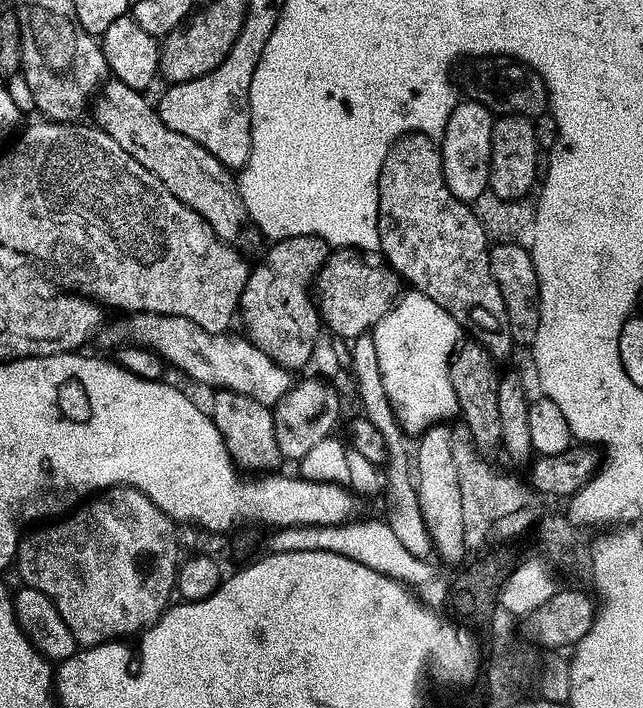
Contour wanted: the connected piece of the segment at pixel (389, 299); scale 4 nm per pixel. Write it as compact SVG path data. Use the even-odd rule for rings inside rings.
M350 248L333 251L314 285L318 293L320 315L327 331L333 337L341 336L347 342L362 338L379 327L402 296L400 277L387 266L375 268L368 260L371 259Z

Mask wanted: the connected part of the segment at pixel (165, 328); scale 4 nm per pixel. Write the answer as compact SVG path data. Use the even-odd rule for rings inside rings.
M137 312L120 320L117 324L105 323L98 333L98 341L104 348L119 350L128 345L148 349L167 362L185 372L196 384L205 384L211 390L227 390L240 396L249 396L262 406L275 409L287 398L294 387L293 373L278 366L251 340L225 334L210 334L202 330L190 318L159 316L149 312Z

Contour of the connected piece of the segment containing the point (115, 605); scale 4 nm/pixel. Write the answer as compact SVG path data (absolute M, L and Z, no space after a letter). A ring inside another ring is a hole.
M109 488L103 494L89 499L83 505L83 508L84 512L76 510L67 518L61 519L57 523L61 523L57 528L44 528L41 532L34 533L33 536L25 535L20 541L20 552L16 556L16 563L14 565L15 571L20 571L21 578L25 580L23 583L27 587L40 591L46 598L51 600L57 608L58 614L65 620L66 626L74 634L74 638L81 649L97 648L100 644L107 644L109 642L120 642L125 638L132 638L128 636L134 635L133 637L135 637L137 634L151 628L168 611L173 603L174 593L177 591L176 577L182 563L180 540L176 537L177 521L170 519L162 510L158 510L158 506L154 506L154 502L150 502L150 498L146 498L146 494L142 494L133 488Z

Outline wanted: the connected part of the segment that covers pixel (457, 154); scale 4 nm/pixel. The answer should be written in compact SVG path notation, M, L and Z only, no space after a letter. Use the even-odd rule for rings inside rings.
M475 102L457 103L454 114L450 118L450 122L446 126L442 137L442 155L444 158L444 177L446 178L446 186L450 188L450 194L454 194L454 198L458 198L464 204L475 205L475 200L480 200L489 191L492 182L492 139L494 138L494 126L497 117L486 106Z

